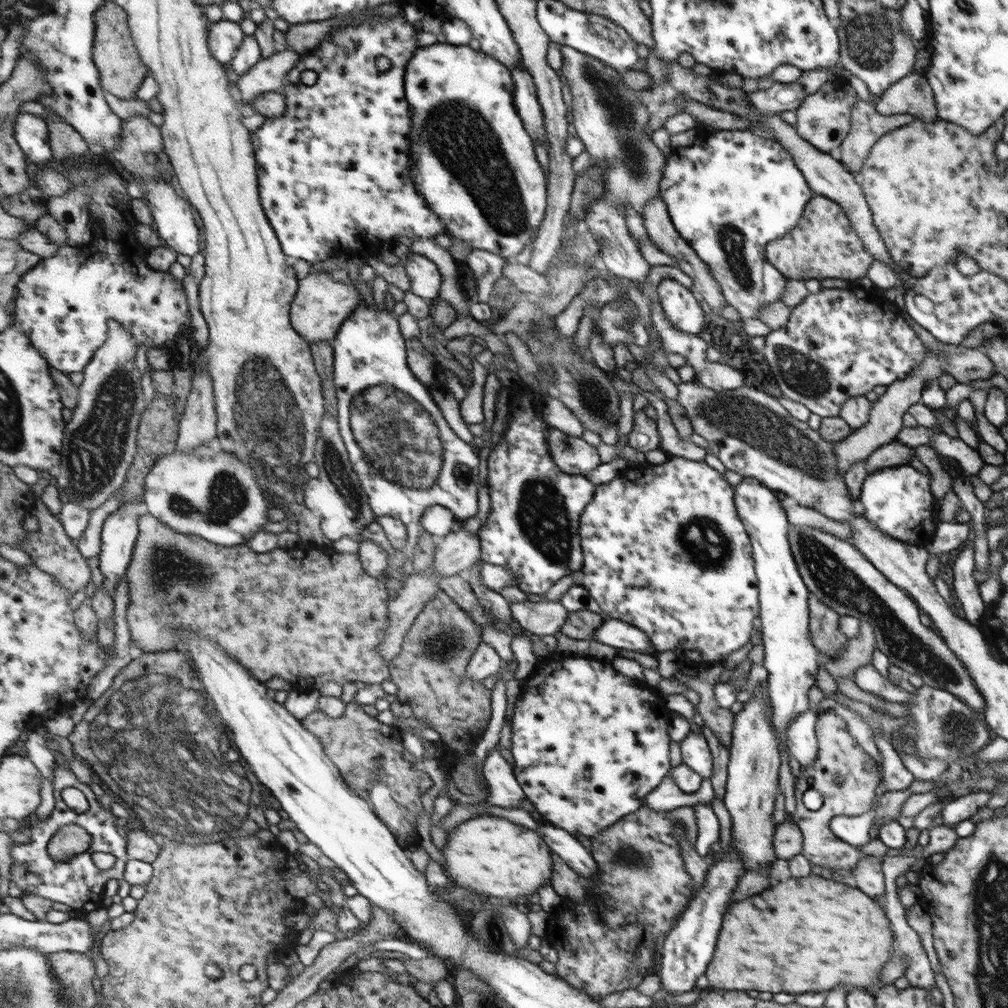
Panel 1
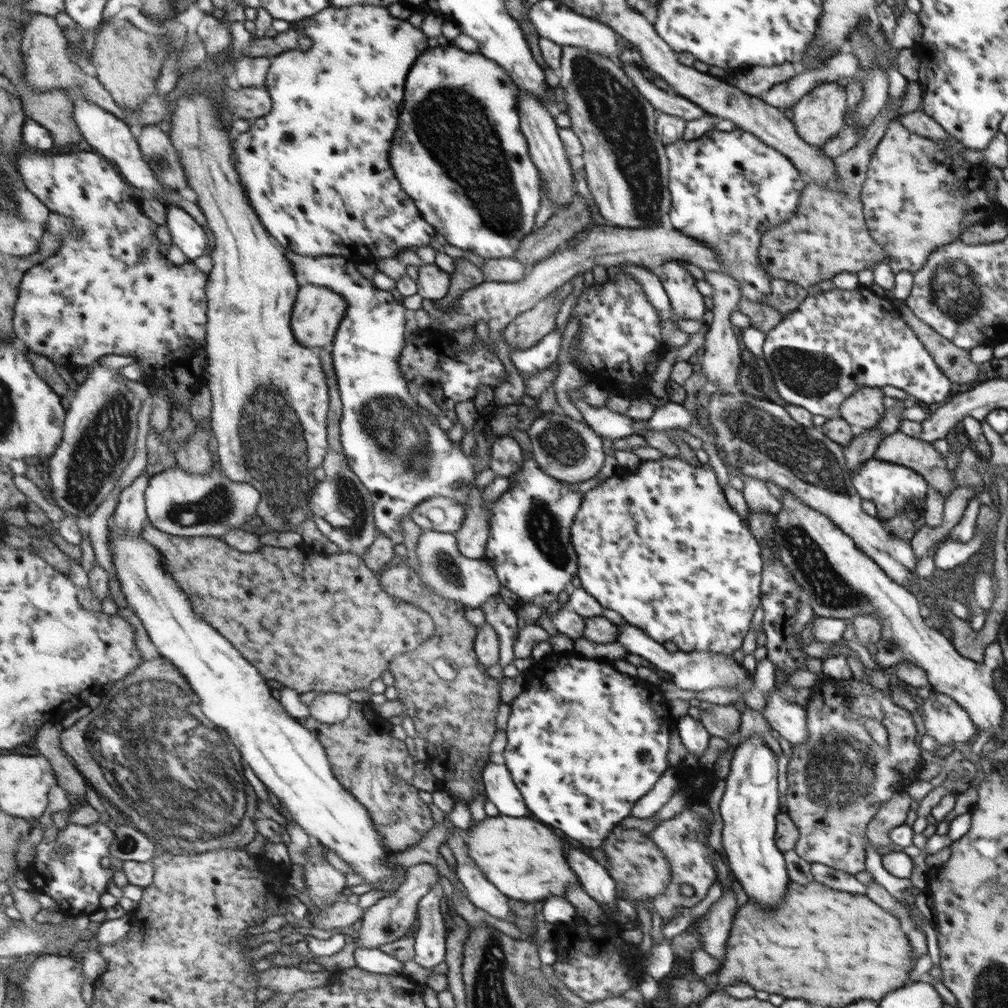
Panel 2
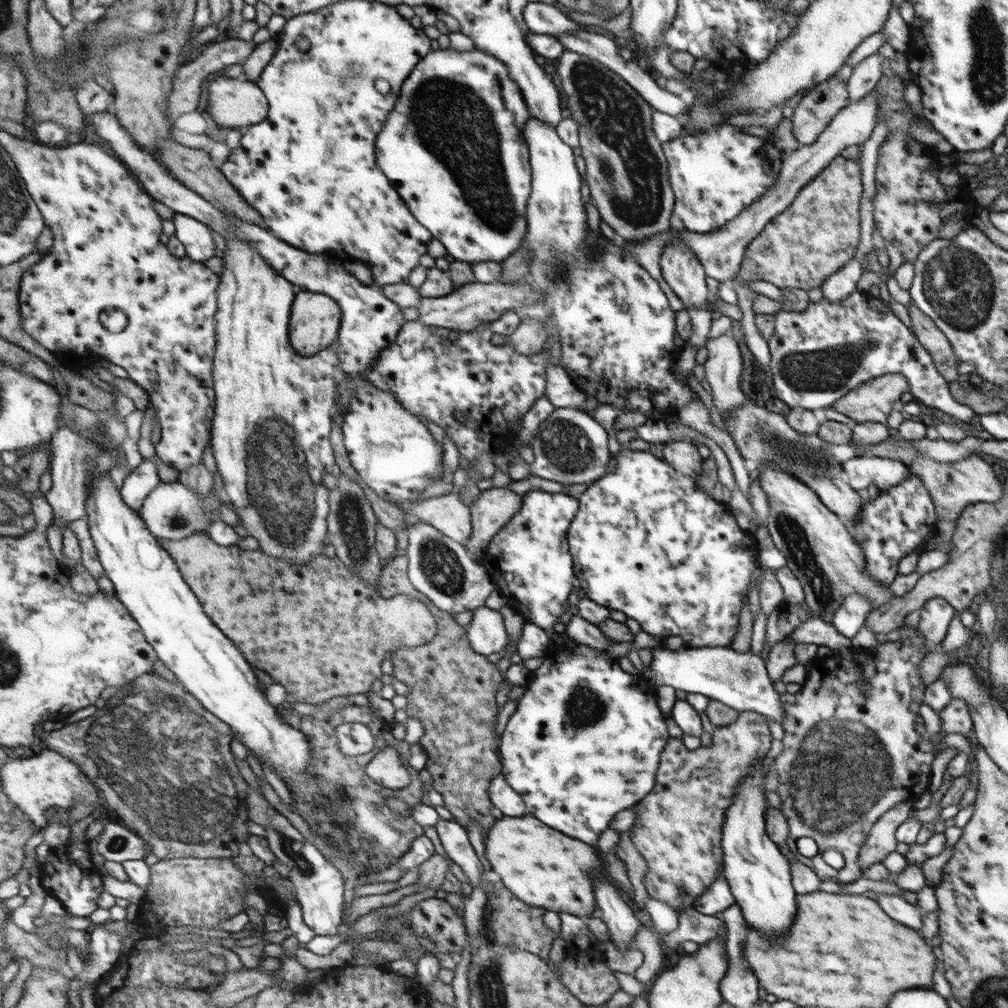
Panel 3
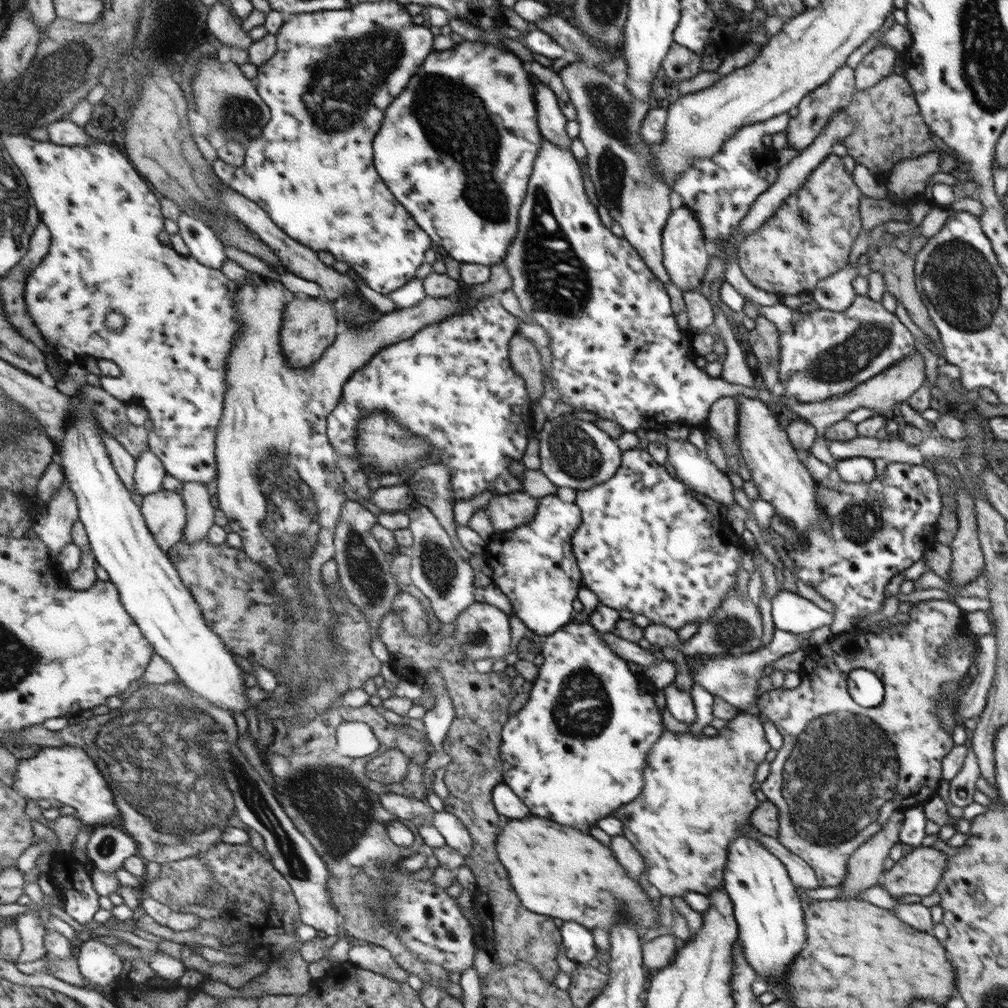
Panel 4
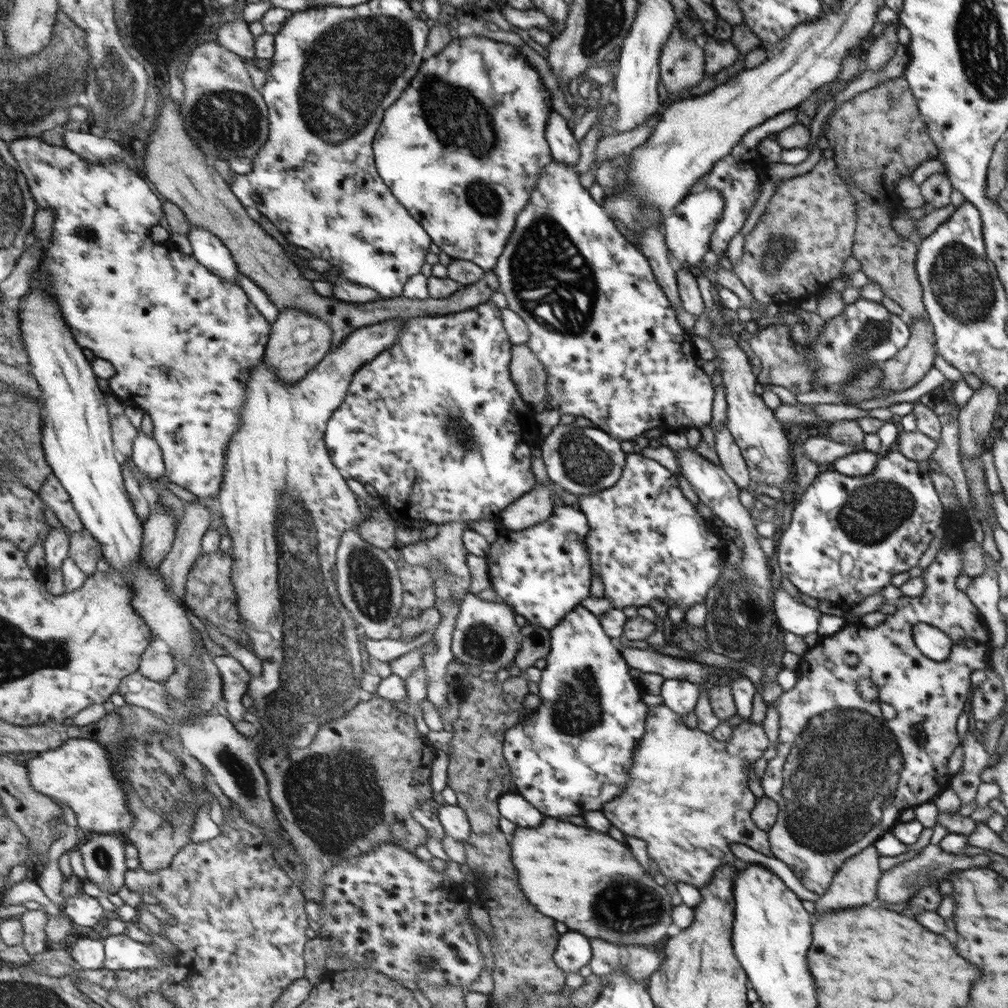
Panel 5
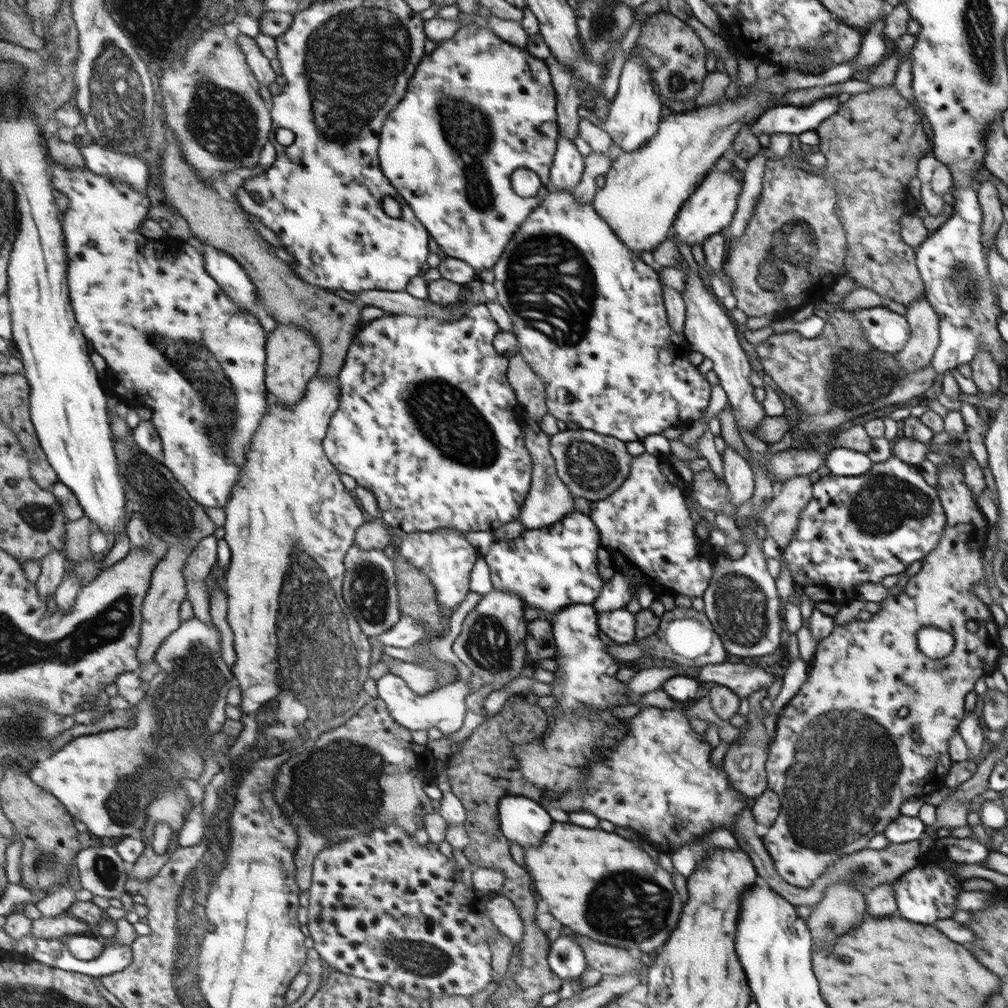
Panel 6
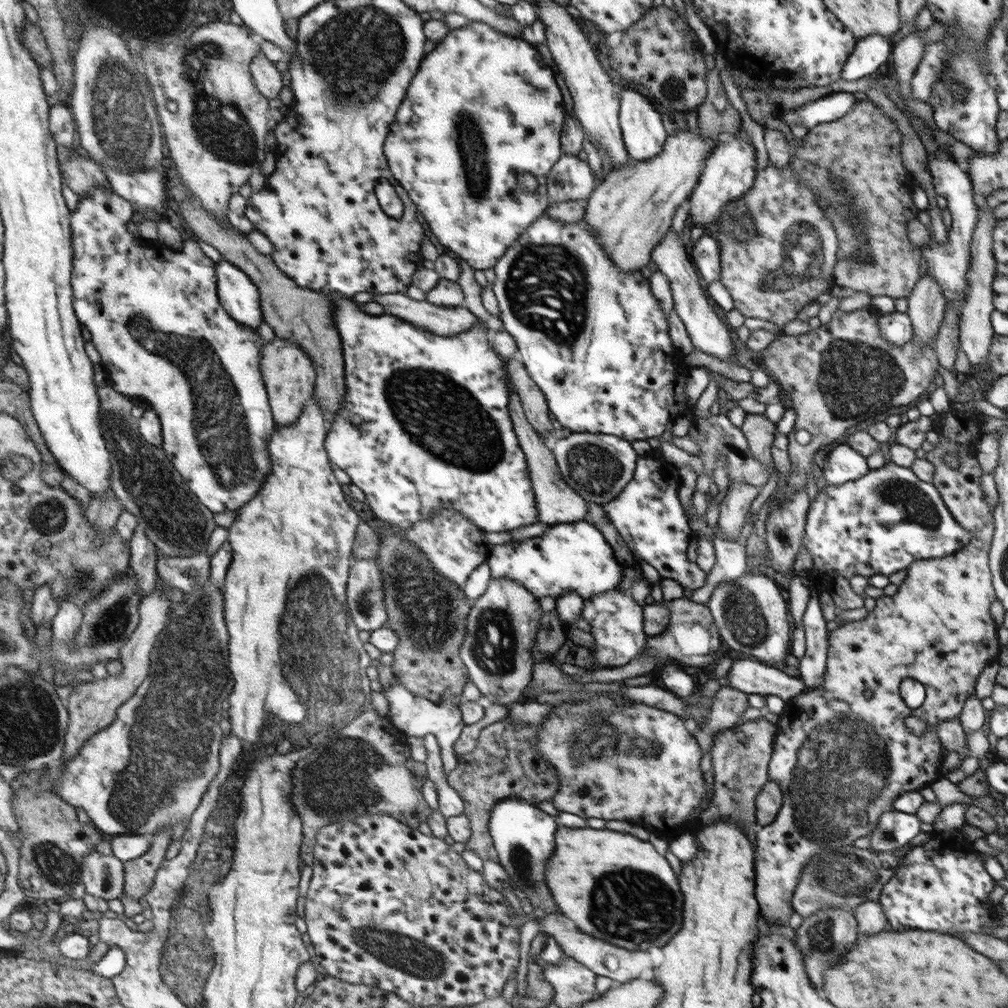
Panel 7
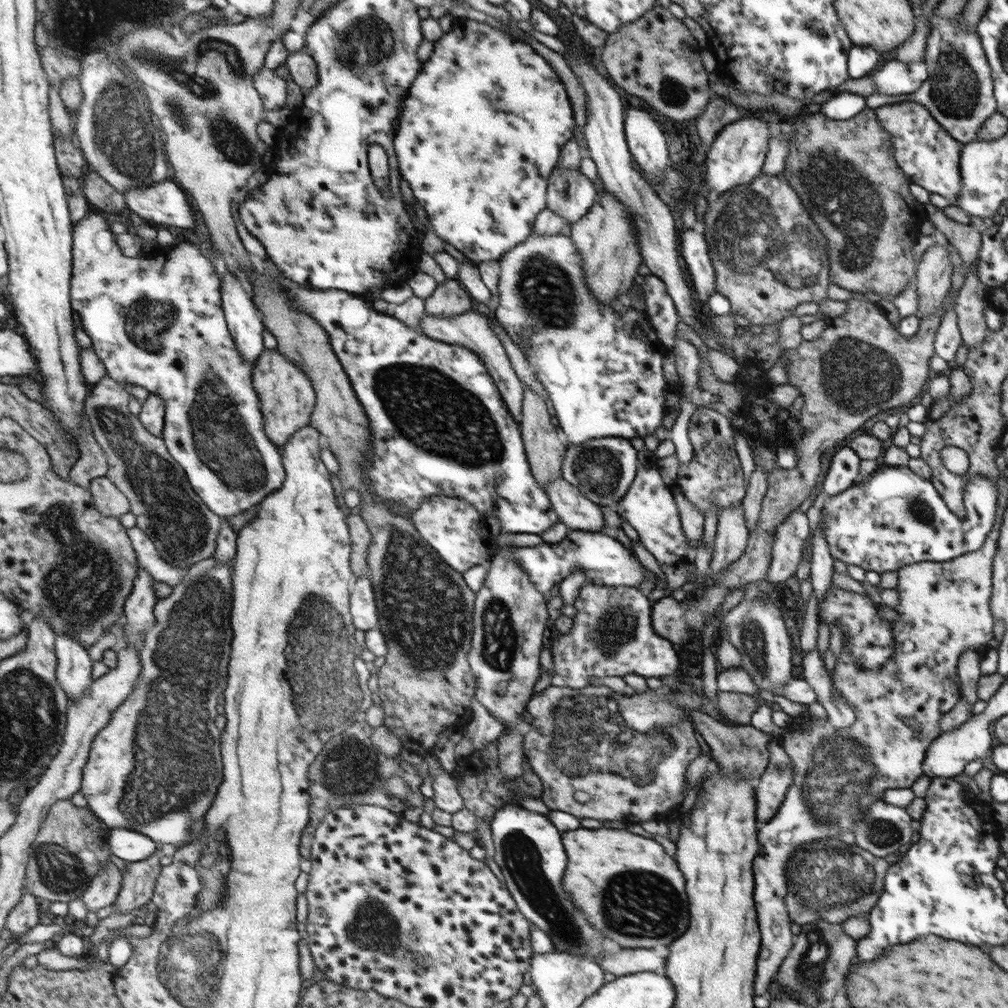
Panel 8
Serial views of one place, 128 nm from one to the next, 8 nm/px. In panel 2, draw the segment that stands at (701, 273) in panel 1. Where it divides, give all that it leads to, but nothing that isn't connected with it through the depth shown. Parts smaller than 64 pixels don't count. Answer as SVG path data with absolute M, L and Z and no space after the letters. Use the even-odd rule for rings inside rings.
M704 272L704 281L711 285L714 290L712 295L709 296L714 302L714 308L711 310L714 319L705 334L705 343L700 355L701 368L706 374L708 381L714 381L714 383L720 385L720 393L733 392L739 388L741 352L738 338L736 338L732 330L730 316L736 310L738 301L742 298L742 291L739 290L738 284L730 276L721 272Z

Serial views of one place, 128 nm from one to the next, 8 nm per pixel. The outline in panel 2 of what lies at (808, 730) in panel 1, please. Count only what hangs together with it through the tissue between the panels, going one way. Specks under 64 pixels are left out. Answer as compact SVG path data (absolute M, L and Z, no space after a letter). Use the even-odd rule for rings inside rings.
M774 690L765 699L767 708L764 718L783 736L792 747L800 747L808 741L807 713L804 707L788 703L784 696Z

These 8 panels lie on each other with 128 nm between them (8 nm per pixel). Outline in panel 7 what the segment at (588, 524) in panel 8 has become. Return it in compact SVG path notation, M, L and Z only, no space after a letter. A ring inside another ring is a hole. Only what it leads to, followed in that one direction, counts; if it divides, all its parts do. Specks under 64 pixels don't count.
M405 293L377 294L375 299L388 314L424 327L440 336L455 336L478 323L478 318L464 307L442 307L426 300L414 300ZM512 384L510 413L512 422L514 422L515 433L519 438L519 444L526 452L531 484L535 491L536 503L539 505L540 517L538 517L538 522L540 524L555 525L558 523L571 523L580 519L589 520L588 502L579 494L576 494L561 478L562 476L551 448L546 446L544 439L540 437L540 434L536 433L536 429L527 421L520 396L518 396L516 388L514 388L514 384Z

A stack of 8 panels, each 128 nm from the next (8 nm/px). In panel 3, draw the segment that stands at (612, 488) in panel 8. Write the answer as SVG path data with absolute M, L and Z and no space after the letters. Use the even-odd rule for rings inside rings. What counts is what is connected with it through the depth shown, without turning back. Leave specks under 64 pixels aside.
M556 407L556 410L540 425L531 442L534 462L530 472L542 479L568 486L587 483L591 485L606 472L610 460L608 434L593 416L574 408Z

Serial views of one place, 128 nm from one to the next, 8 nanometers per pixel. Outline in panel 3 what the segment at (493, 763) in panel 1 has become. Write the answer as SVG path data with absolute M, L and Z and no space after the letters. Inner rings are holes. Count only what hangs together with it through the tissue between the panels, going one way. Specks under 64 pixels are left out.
M498 773L492 777L491 798L504 816L518 818L528 814L522 795L512 789L504 773Z

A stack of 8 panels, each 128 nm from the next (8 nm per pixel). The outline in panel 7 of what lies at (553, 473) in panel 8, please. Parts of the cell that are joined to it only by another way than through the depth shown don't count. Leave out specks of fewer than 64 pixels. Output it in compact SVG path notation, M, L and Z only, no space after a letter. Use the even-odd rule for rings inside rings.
M517 357L508 360L508 374L511 374L512 384L520 396L523 411L527 421L536 429L536 433L544 439L548 448L557 440L552 426L552 414L546 397L540 387L530 378L522 361Z

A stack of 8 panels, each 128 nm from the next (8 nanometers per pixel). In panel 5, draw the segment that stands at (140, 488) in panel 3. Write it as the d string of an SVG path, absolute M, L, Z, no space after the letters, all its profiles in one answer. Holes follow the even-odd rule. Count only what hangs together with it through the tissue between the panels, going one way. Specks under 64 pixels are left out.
M140 429L140 436L135 442L134 450L132 459L146 474L146 479L160 481L167 477L167 462L156 436L148 436Z

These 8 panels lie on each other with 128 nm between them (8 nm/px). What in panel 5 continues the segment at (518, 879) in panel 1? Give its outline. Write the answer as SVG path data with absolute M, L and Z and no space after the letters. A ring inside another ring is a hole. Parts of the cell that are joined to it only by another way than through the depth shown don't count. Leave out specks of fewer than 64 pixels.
M554 818L536 828L514 830L512 862L520 870L520 890L540 914L564 922L568 930L627 947L659 944L670 920L670 894L632 858L630 849L600 834Z

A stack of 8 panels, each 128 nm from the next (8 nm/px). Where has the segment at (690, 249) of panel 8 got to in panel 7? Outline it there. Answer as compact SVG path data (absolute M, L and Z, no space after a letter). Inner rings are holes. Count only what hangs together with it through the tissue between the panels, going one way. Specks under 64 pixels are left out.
M703 235L692 250L692 258L699 267L700 275L708 285L712 281L718 281L722 274L721 251L719 244L714 238Z

